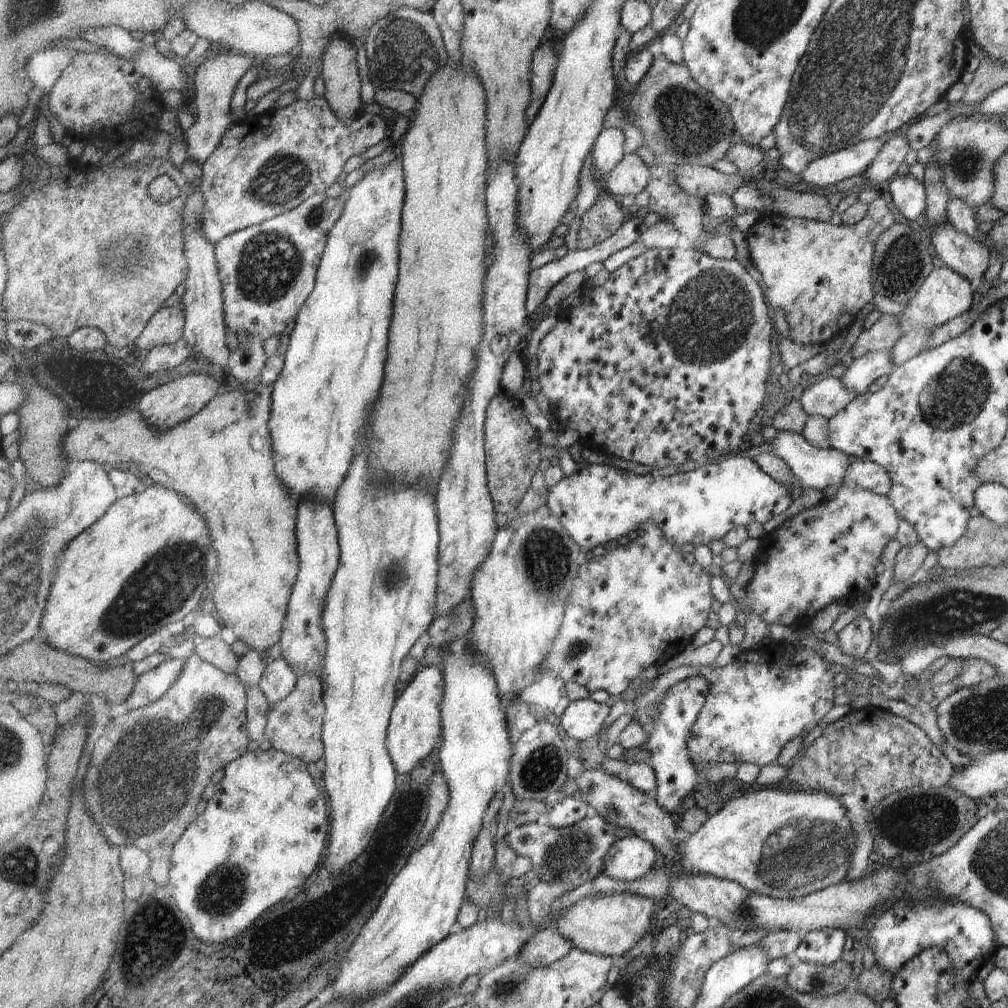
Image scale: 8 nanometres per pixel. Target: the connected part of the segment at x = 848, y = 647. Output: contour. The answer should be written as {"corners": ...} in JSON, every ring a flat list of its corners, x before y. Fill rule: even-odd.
{"corners":[[862,613,838,632,836,645,841,652,855,659,866,657,875,636,870,625,870,620]]}

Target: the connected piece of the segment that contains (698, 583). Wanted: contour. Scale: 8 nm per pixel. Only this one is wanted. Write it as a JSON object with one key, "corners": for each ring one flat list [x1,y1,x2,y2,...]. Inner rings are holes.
{"corners":[[650,522,640,528,638,538,624,541,606,556,584,561,561,635,554,650,546,658,546,671,564,676,566,682,578,682,592,692,606,690,621,696,630,683,637,683,650,666,668,662,670,658,691,647,692,636,706,626,712,604,712,576,701,564,686,562,681,546,675,545,660,526]]}

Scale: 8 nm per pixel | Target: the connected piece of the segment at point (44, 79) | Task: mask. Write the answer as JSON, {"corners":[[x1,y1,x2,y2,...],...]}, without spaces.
{"corners":[[50,48,34,54,26,72,30,72,30,80,34,80,34,86,50,94,76,58,73,50]]}

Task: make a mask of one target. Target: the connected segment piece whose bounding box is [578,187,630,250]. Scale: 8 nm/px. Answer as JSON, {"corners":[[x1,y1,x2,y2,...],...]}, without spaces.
{"corners":[[604,187,599,201,588,210,582,219,578,235,578,248,590,250,612,238,629,219,627,209,610,190]]}

